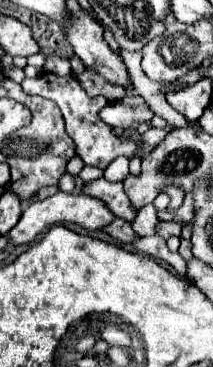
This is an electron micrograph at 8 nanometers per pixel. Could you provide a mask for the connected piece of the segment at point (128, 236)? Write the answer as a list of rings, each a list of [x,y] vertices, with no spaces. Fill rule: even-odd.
[[[114,218],[108,226],[104,226],[102,228],[108,236],[112,236],[112,238],[116,238],[116,240],[120,240],[120,242],[132,242],[132,238],[138,238],[134,232],[132,232],[132,226],[128,224],[128,222],[124,222],[124,220],[118,220],[118,218]]]

